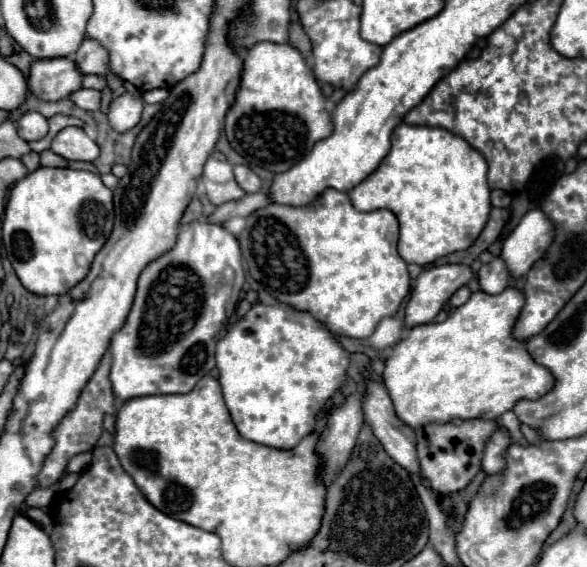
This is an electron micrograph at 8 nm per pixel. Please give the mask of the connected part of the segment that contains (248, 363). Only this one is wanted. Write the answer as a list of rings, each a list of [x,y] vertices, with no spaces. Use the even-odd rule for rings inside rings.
[[[260,301],[236,321],[216,349],[216,367],[220,371],[220,385],[224,391],[226,407],[242,437],[278,449],[292,449],[302,437],[314,431],[316,413],[324,403],[344,385],[348,369],[348,353],[342,349],[334,335],[314,321],[310,313],[300,313],[286,305],[266,307]]]

